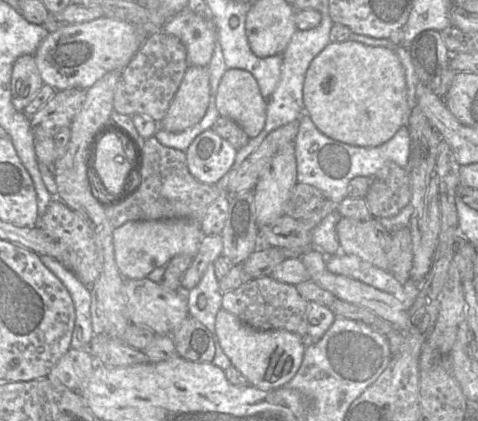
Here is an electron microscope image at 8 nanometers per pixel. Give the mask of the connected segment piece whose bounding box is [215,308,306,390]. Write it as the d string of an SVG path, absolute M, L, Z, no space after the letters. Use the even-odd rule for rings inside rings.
M221 308L215 318L215 332L223 352L247 382L261 390L279 388L298 371L305 352L305 342L299 335L283 329L257 330Z

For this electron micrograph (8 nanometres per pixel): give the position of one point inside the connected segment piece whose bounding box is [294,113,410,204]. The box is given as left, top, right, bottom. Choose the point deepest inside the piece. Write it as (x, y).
(327, 164)

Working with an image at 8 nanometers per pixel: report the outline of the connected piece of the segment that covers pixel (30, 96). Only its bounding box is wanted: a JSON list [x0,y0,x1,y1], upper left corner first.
[11,55,44,111]

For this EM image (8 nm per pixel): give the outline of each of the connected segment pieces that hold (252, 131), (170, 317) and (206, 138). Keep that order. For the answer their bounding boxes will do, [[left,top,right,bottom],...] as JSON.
[[216,69,267,138],[124,277,189,334],[185,129,237,185]]

